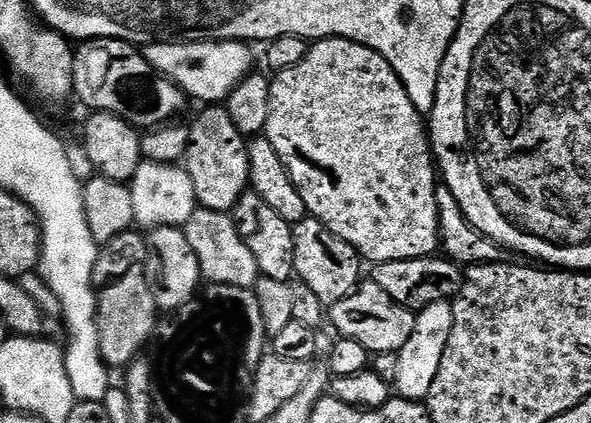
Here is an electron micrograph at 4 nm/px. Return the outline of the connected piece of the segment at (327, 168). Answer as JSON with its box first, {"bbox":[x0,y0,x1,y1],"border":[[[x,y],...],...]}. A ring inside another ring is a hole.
{"bbox":[265,37,440,263],"border":[[[325,37],[316,40],[308,48],[305,59],[301,59],[301,63],[297,63],[297,67],[286,69],[271,77],[271,110],[265,135],[269,139],[269,143],[273,143],[277,155],[281,155],[281,163],[285,163],[285,167],[289,171],[289,179],[293,179],[297,191],[301,191],[301,199],[305,199],[308,214],[325,227],[329,227],[329,231],[333,231],[333,235],[345,239],[345,243],[349,243],[356,249],[364,262],[378,263],[397,259],[430,257],[440,248],[439,212],[435,194],[437,165],[433,160],[429,129],[425,124],[424,114],[419,113],[417,107],[413,107],[413,99],[409,99],[401,79],[377,51],[344,37]]]}

